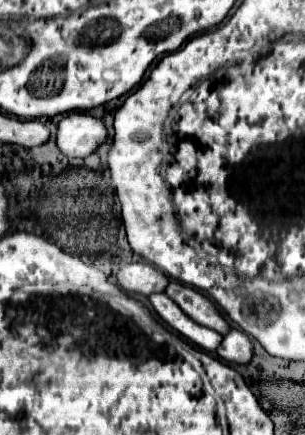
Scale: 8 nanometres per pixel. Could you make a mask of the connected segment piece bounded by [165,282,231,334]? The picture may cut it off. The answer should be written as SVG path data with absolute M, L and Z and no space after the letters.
M169 282L165 294L173 302L177 302L181 306L181 310L189 318L193 318L197 324L213 328L219 334L227 334L231 330L229 322L221 316L217 306L209 298L205 298L199 290L191 288L191 286L185 286L185 284L179 284L179 282Z

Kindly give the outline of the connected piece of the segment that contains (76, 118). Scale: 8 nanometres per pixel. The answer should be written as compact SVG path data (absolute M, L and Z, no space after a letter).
M73 112L59 122L57 146L69 158L87 158L107 142L107 136L109 132L103 120L91 114Z

